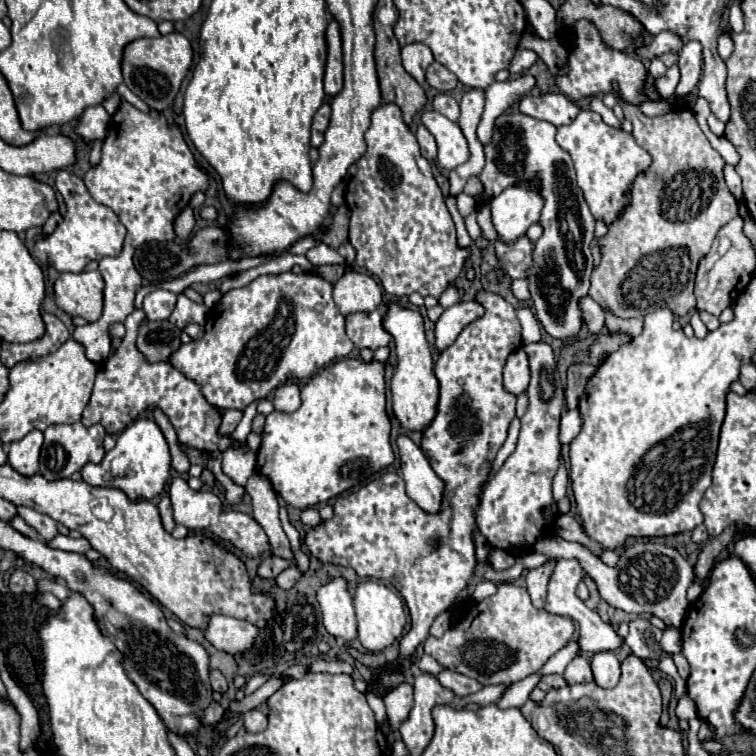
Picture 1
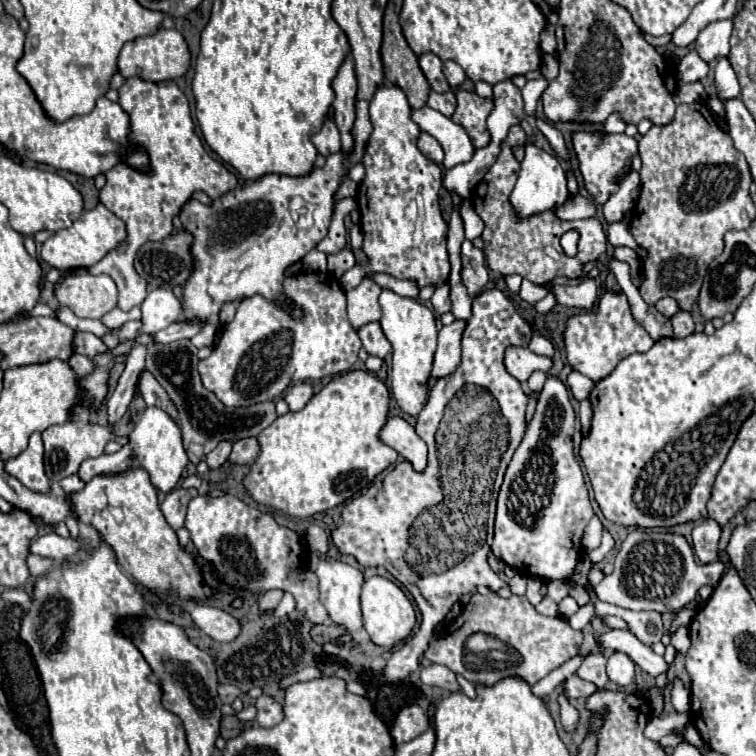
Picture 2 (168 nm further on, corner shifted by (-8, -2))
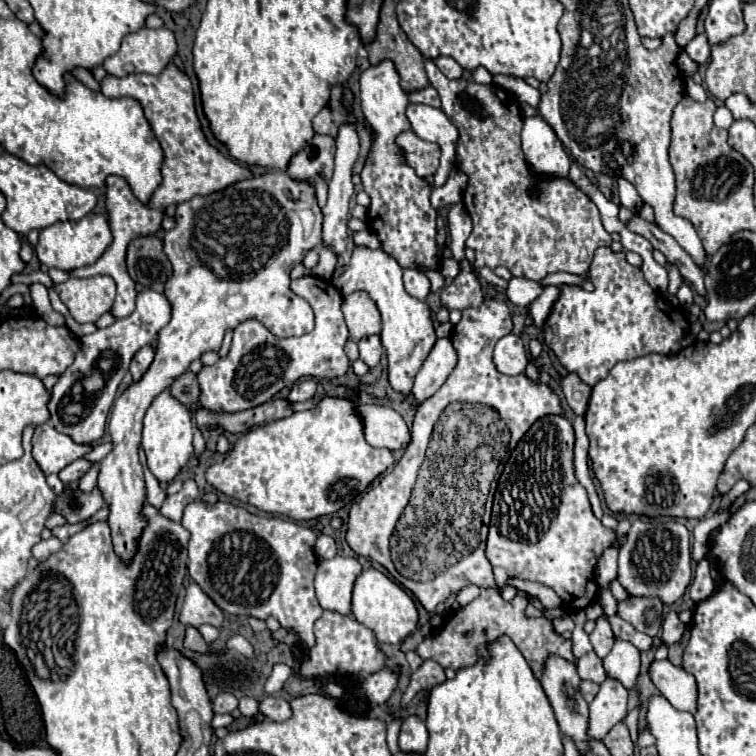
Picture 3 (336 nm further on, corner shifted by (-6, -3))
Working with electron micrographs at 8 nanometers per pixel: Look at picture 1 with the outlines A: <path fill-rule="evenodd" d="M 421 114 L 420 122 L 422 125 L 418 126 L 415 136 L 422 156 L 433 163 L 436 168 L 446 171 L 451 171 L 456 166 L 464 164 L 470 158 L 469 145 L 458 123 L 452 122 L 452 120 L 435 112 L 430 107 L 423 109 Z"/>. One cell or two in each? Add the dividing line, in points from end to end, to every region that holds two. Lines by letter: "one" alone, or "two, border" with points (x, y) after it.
A: two, border (422, 124), (435, 142), (436, 156), (434, 163)

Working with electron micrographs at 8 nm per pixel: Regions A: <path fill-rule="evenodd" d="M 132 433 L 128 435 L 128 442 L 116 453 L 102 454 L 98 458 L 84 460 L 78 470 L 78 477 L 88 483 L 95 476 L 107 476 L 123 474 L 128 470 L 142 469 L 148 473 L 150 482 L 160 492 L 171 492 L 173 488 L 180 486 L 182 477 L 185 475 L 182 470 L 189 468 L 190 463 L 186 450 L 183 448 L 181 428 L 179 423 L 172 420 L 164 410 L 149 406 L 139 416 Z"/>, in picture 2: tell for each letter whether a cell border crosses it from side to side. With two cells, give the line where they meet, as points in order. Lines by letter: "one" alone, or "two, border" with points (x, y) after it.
A: one

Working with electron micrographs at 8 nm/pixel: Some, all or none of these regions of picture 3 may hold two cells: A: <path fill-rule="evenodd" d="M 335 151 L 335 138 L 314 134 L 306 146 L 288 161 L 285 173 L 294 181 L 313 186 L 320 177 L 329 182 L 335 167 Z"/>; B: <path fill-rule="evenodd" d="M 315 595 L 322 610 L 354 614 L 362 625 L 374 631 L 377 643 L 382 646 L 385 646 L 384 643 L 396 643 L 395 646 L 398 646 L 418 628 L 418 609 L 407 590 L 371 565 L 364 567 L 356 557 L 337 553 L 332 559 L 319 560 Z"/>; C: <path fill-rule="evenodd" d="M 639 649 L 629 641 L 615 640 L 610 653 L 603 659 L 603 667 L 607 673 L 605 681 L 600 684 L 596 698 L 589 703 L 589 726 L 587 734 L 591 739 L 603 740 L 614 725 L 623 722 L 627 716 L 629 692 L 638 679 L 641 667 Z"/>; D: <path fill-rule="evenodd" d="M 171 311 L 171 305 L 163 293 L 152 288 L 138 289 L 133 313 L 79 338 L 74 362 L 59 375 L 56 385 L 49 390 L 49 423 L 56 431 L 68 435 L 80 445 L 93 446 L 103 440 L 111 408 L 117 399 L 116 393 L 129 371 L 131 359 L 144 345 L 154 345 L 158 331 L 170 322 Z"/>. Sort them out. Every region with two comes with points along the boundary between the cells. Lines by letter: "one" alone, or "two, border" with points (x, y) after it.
A: one
B: two, border (364, 567), (353, 583), (350, 597), (351, 613)
C: two, border (607, 676), (615, 678), (631, 691)
D: one

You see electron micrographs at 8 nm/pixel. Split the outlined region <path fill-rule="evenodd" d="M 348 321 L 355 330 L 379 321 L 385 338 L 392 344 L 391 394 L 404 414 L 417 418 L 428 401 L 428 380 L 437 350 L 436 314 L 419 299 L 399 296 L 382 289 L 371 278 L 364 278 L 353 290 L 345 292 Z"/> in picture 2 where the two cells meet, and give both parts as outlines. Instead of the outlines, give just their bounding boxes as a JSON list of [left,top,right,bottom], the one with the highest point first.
[[345,277,382,331],[379,289,437,418]]

